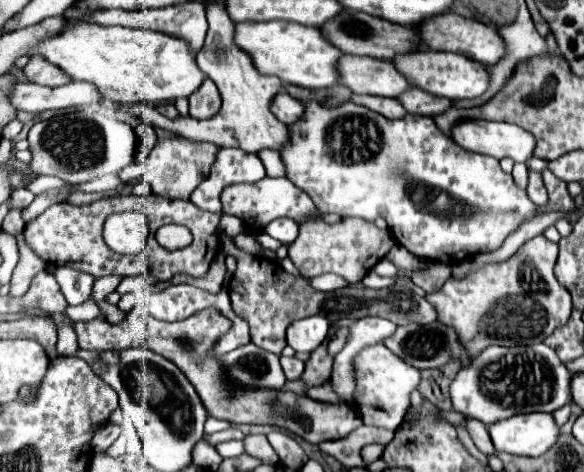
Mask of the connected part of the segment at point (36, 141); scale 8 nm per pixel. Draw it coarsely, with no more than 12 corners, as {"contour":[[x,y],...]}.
{"contour":[[113,114],[31,126],[31,172],[83,184],[135,162],[135,130]]}

